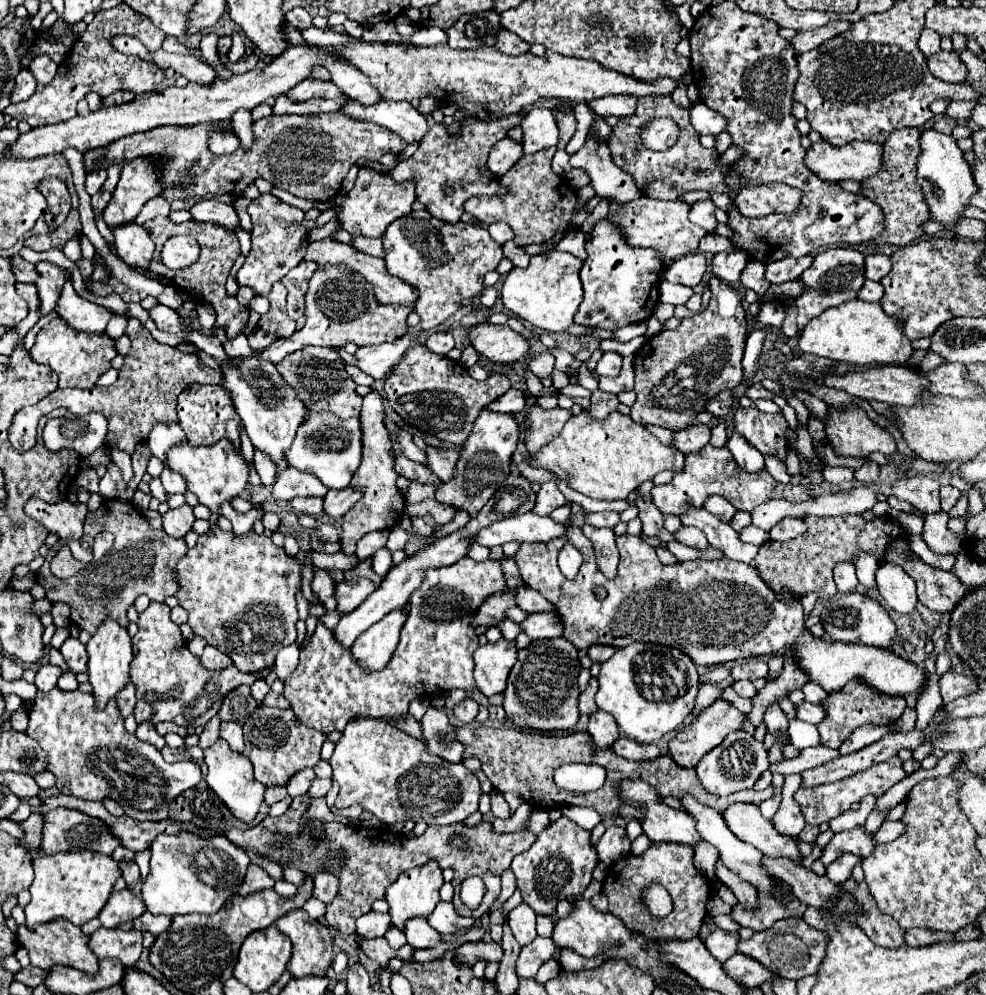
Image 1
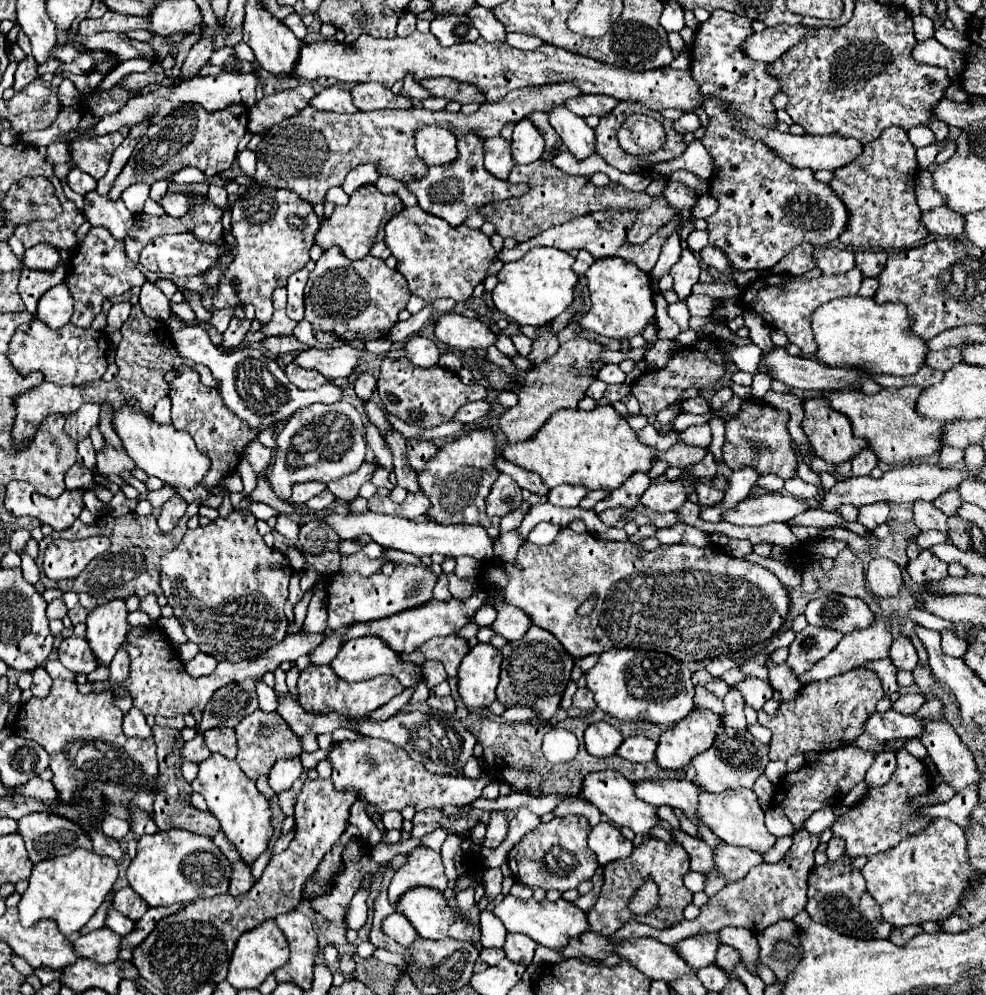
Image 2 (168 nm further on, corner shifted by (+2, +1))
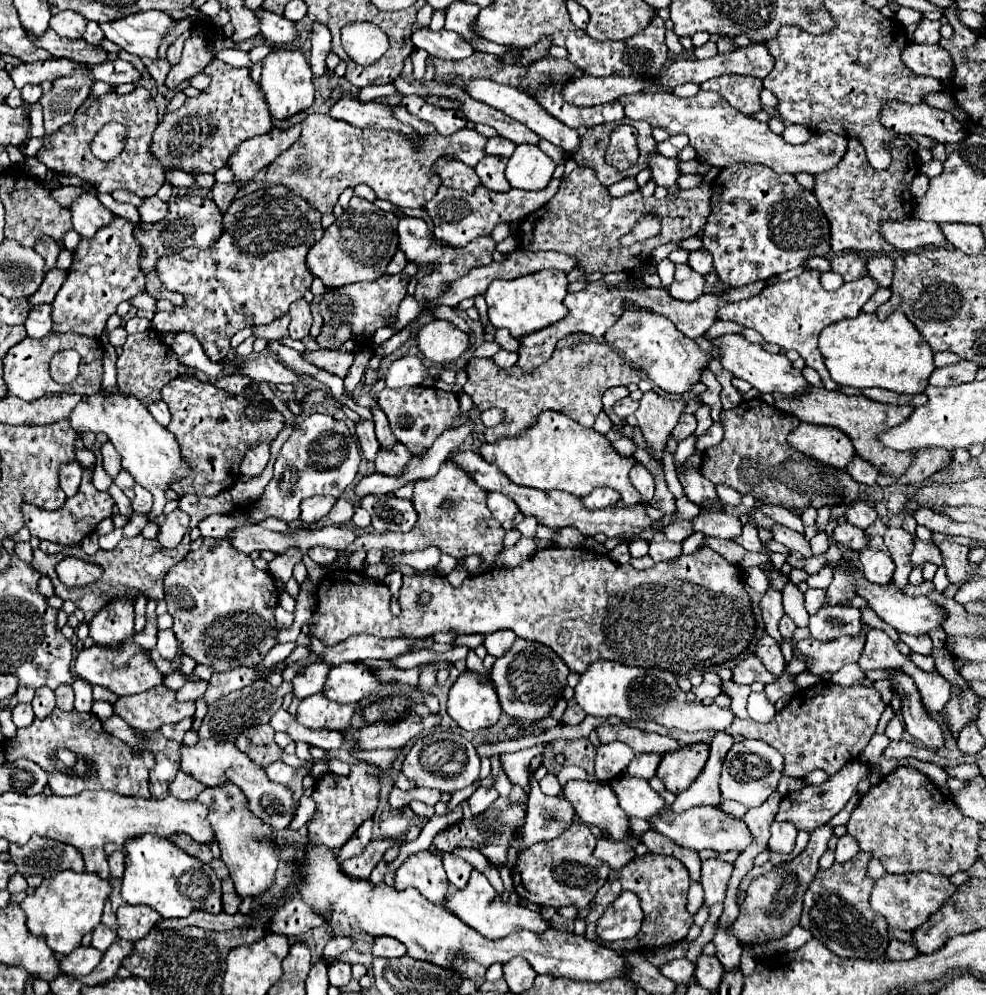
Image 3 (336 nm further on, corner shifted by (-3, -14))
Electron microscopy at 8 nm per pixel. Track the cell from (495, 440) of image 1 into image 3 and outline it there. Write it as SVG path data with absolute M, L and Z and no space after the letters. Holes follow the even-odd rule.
M447 461L439 469L439 473L431 479L415 481L413 491L413 507L419 513L417 525L403 535L391 533L365 533L353 543L351 551L355 549L425 549L425 547L439 547L449 555L461 559L467 555L479 555L487 567L495 567L495 557L503 551L503 537L505 529L491 517L487 509L487 491L475 485L475 481L467 475L467 471L459 471L455 463Z

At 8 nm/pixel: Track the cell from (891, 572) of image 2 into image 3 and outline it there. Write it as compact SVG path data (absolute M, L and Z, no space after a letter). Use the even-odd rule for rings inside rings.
M865 549L859 553L859 559L861 559L863 575L867 581L877 583L877 585L887 585L893 581L895 563L887 553Z

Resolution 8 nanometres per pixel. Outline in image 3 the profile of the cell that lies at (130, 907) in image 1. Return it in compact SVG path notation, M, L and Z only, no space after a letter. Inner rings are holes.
M125 903L117 909L117 921L119 921L117 935L127 941L139 941L155 927L155 923L159 919L161 919L161 915L147 905Z

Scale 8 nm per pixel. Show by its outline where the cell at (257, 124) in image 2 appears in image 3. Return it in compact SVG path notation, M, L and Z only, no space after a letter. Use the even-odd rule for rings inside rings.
M295 123L291 129L273 127L267 135L247 139L239 145L235 155L231 155L229 165L235 173L235 181L249 183L257 171L267 167L281 151L295 143L301 135L301 123Z

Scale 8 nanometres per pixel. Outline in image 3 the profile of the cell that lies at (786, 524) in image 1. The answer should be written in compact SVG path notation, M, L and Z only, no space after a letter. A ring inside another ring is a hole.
M851 523L837 525L833 529L833 541L851 551L863 551L867 547L867 533Z

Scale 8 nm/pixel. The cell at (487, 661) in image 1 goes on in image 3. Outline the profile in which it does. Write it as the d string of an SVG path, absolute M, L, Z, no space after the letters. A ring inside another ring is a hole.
M463 671L453 683L447 701L447 713L465 731L479 731L499 721L501 707L495 695L495 683L489 675Z

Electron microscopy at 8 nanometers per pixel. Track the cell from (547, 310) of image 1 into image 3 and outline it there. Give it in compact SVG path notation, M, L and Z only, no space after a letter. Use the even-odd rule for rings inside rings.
M543 269L511 281L505 279L493 281L483 295L489 305L489 321L497 329L509 329L509 333L517 339L541 331L543 327L549 327L551 323L557 323L567 315L567 307L563 305L563 299L567 295L567 285L569 285L567 275L555 269Z

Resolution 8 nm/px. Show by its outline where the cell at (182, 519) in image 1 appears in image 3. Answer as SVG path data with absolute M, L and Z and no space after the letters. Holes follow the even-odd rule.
M175 509L173 513L167 515L167 521L163 527L159 527L159 535L157 535L157 541L171 549L171 547L177 547L183 539L183 535L187 533L189 529L189 515L181 509Z

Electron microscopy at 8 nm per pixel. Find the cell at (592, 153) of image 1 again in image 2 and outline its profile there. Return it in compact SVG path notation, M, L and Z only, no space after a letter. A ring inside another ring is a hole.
M552 108L548 112L550 126L558 132L566 148L578 158L584 160L586 156L594 154L594 130L584 122L584 118L574 116L568 108Z

